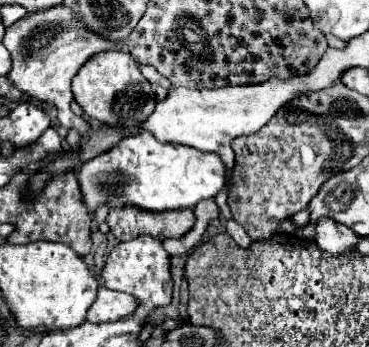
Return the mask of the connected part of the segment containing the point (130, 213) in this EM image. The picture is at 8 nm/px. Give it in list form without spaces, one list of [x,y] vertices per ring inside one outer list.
[[[121,206],[109,212],[107,222],[119,240],[131,240],[141,234],[165,240],[187,234],[195,224],[195,212],[169,210],[167,214],[151,214],[149,210],[137,210],[135,206]]]

